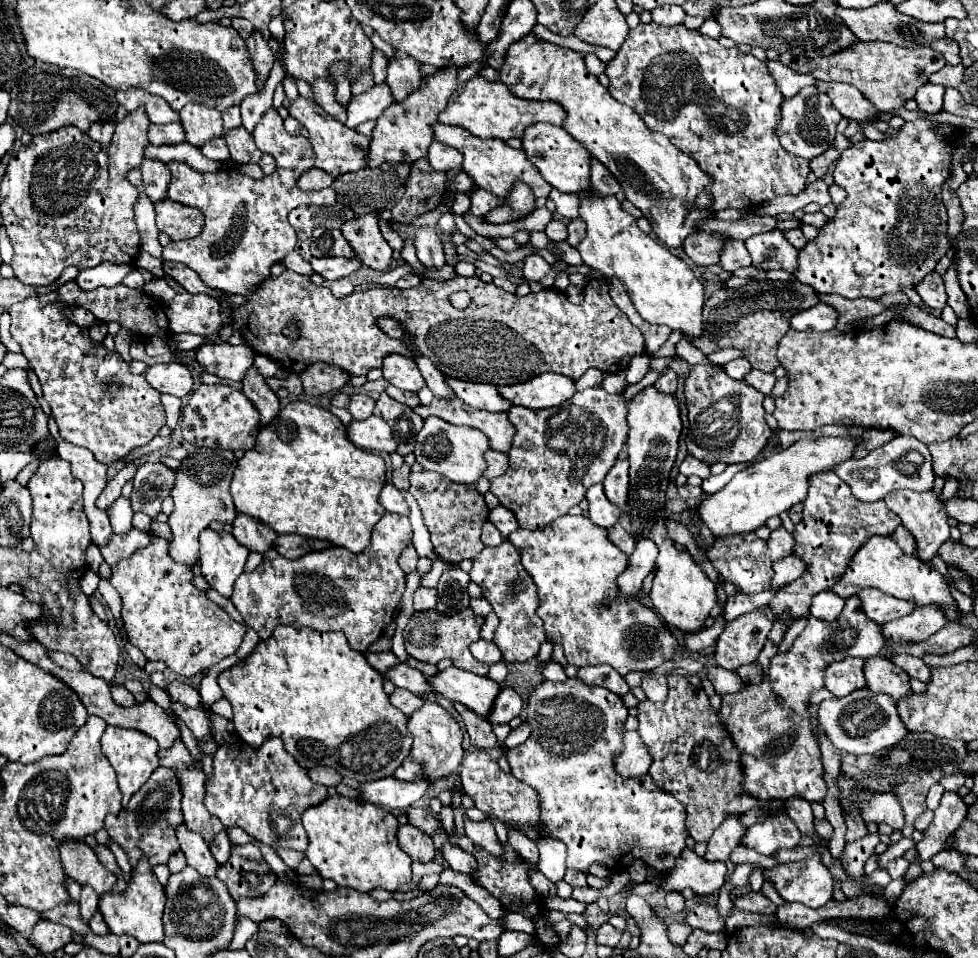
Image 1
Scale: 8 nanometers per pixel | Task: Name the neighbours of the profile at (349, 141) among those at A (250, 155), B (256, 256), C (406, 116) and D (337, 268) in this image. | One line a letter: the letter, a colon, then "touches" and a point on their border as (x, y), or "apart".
A: apart
B: touches (313, 150)
C: touches (367, 151)
D: apart

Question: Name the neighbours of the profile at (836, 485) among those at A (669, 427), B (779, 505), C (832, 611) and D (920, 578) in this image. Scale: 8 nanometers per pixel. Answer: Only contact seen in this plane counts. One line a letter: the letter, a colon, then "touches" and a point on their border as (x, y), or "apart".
A: apart
B: touches (807, 482)
C: touches (815, 595)
D: touches (856, 552)

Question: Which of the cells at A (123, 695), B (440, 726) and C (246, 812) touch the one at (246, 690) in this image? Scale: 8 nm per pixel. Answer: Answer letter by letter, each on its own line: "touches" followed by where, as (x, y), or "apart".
A: apart
B: touches (410, 746)
C: touches (283, 746)

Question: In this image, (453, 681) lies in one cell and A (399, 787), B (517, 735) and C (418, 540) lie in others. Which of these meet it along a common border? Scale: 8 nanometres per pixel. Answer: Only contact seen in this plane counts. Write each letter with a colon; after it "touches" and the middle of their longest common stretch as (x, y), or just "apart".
A: apart
B: apart
C: apart

